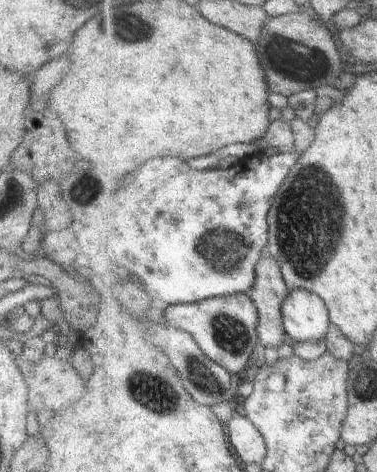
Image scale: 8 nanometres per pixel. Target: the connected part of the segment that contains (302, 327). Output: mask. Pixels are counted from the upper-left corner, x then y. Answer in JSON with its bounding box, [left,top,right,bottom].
[283,290,333,342]

